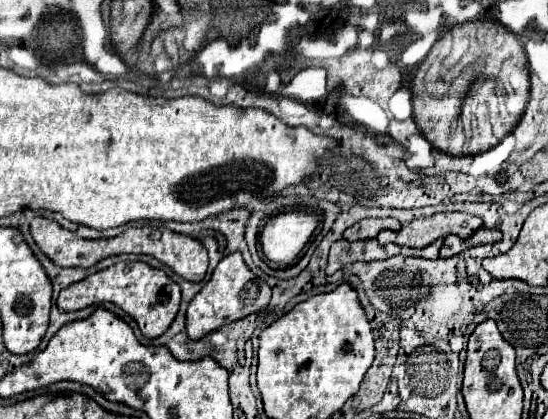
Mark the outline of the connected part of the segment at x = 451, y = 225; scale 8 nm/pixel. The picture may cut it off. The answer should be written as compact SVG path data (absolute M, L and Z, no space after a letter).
M437 213L433 217L415 219L401 227L401 231L381 231L377 241L381 245L403 245L403 247L427 247L437 239L445 239L455 233L459 237L469 237L483 227L483 219L471 213Z

